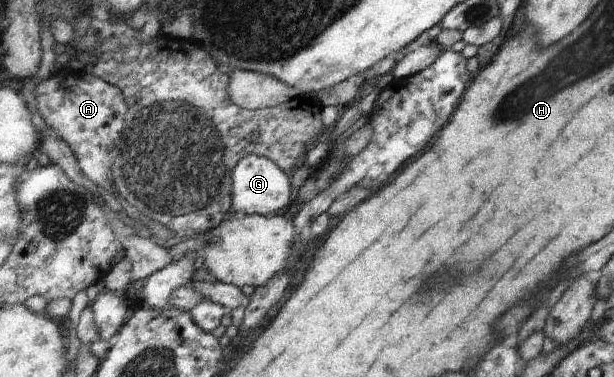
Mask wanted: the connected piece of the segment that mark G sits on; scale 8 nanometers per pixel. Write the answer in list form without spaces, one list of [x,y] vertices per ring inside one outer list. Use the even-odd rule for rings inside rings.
[[[249,155],[234,170],[233,210],[237,214],[269,215],[286,209],[293,197],[290,176],[281,170],[269,157]]]

